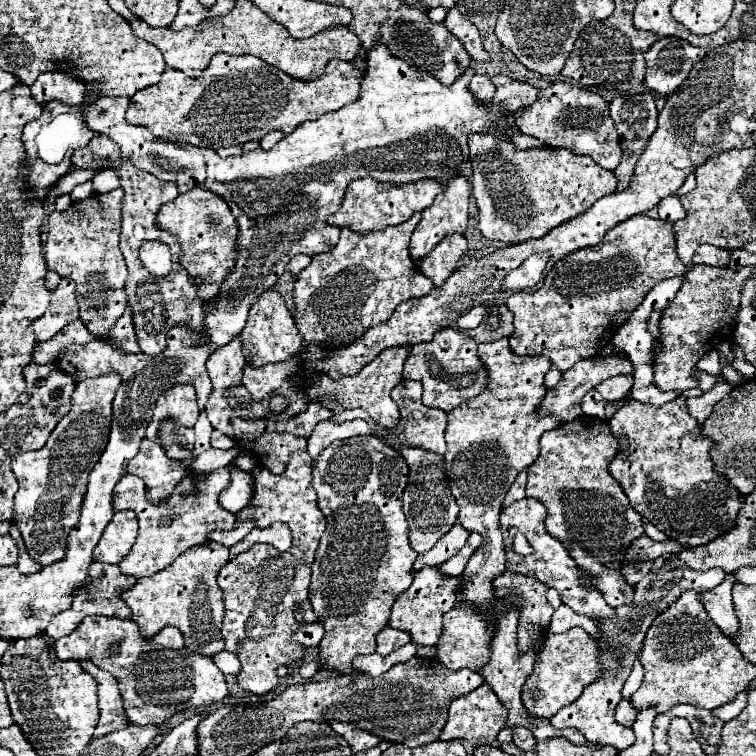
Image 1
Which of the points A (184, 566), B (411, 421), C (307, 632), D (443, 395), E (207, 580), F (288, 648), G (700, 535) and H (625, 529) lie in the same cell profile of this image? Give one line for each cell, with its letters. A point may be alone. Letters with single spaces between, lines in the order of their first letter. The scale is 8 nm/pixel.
A E
B
C
D
F
G
H

